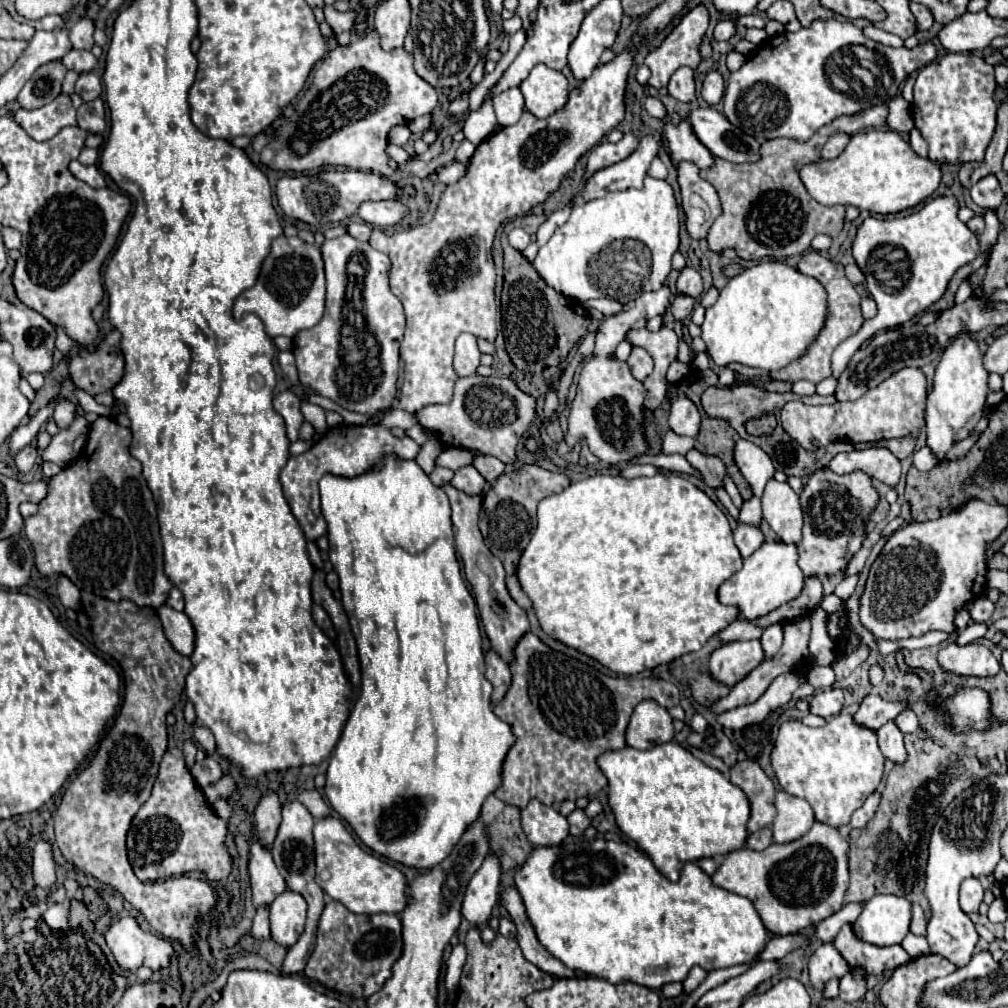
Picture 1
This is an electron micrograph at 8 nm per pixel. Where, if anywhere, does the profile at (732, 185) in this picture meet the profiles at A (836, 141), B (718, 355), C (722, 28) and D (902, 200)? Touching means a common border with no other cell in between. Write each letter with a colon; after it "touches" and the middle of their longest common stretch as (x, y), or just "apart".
A: touches (829, 137)
B: touches (772, 259)
C: apart
D: touches (807, 190)

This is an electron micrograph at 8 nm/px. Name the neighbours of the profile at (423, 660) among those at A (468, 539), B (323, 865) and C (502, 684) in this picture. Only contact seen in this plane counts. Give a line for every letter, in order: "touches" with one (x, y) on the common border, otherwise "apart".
A: touches (457, 554)
B: touches (341, 819)
C: touches (488, 680)

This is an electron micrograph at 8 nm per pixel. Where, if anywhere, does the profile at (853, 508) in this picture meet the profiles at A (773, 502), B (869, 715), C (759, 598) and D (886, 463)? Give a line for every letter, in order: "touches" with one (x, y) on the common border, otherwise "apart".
A: touches (802, 518)
B: apart
C: touches (797, 562)
D: touches (850, 471)

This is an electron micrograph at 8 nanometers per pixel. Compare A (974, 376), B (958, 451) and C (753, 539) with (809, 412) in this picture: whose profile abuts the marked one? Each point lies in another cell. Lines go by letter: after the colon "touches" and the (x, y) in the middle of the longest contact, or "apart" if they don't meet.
A: touches (924, 410)
B: apart
C: apart

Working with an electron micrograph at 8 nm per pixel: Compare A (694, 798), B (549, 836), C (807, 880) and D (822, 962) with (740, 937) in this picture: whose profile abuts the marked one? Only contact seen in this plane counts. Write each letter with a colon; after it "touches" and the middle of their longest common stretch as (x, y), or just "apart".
A: touches (659, 871)
B: touches (551, 845)
C: touches (745, 897)
D: apart

